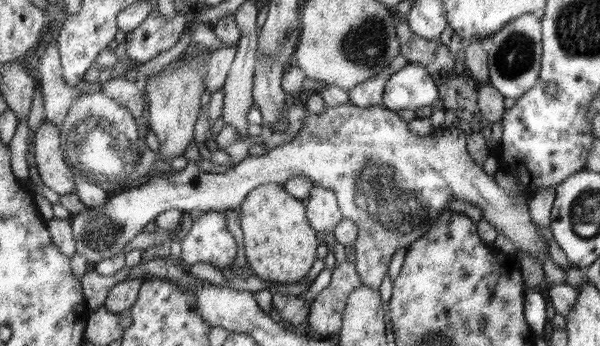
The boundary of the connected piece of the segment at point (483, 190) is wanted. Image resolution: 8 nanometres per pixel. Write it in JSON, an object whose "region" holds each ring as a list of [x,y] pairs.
{"region":[[[348,102],[336,107],[325,104],[320,114],[310,113],[307,109],[305,125],[299,130],[294,140],[289,144],[279,145],[268,150],[263,156],[247,155],[242,162],[232,167],[224,174],[209,174],[201,172],[194,161],[174,174],[152,174],[140,187],[127,189],[110,194],[104,205],[86,207],[78,215],[68,218],[76,241],[77,253],[86,257],[90,263],[97,263],[113,256],[119,256],[124,247],[132,242],[144,227],[156,220],[160,214],[174,209],[182,212],[208,213],[223,212],[227,209],[239,209],[247,199],[248,194],[264,184],[282,184],[296,176],[304,176],[312,183],[328,189],[336,194],[339,208],[343,217],[352,220],[358,228],[358,236],[354,243],[356,260],[354,264],[361,279],[361,285],[378,291],[380,284],[388,272],[392,256],[398,248],[408,247],[415,240],[420,239],[431,231],[432,223],[448,211],[448,205],[453,199],[463,200],[482,211],[482,219],[494,226],[496,232],[505,234],[505,237],[516,246],[515,258],[520,260],[521,252],[527,252],[541,261],[548,251],[548,243],[538,233],[539,226],[532,222],[528,204],[522,204],[512,198],[511,194],[504,192],[496,183],[494,176],[488,176],[480,164],[467,152],[468,135],[460,126],[440,128],[428,136],[418,136],[412,131],[408,123],[396,110],[386,108],[382,104],[358,108]]]}

